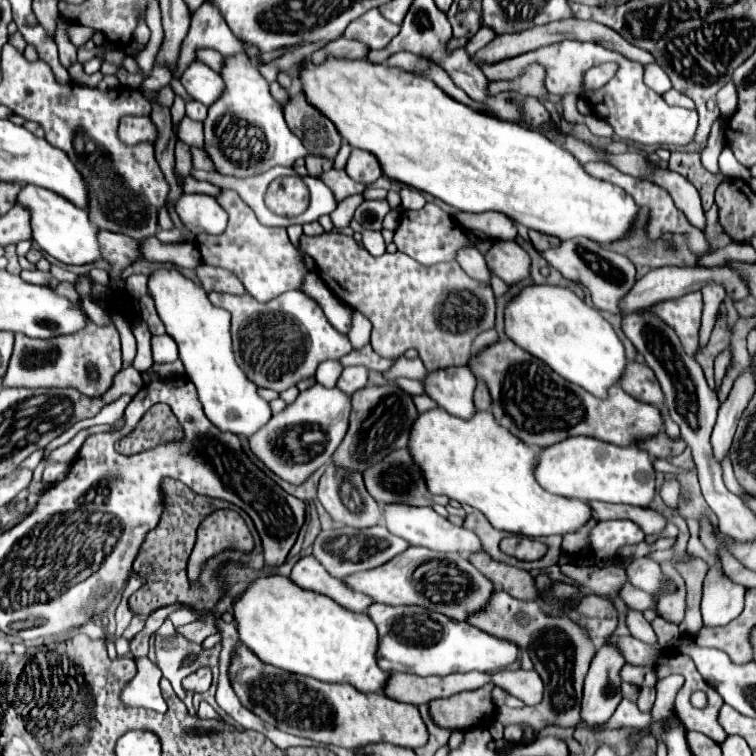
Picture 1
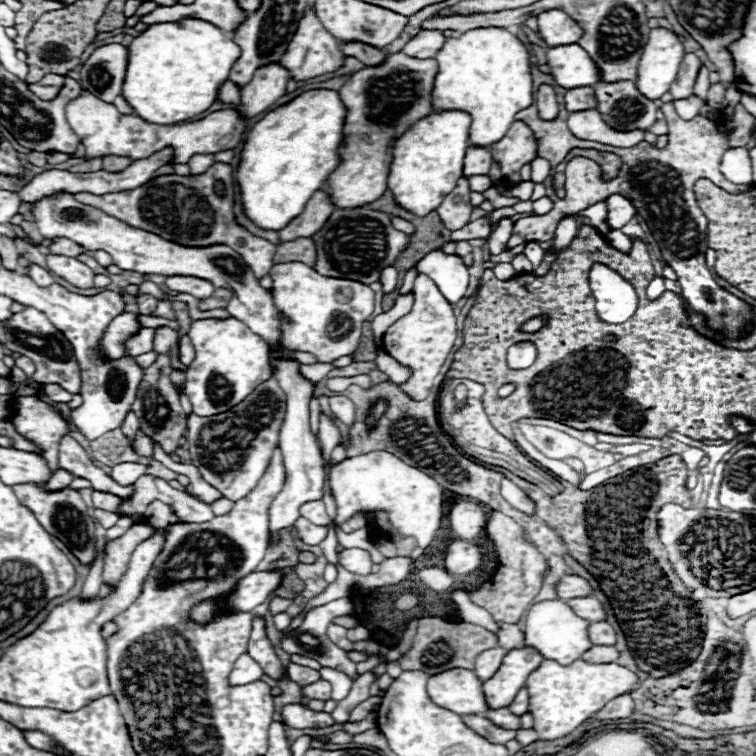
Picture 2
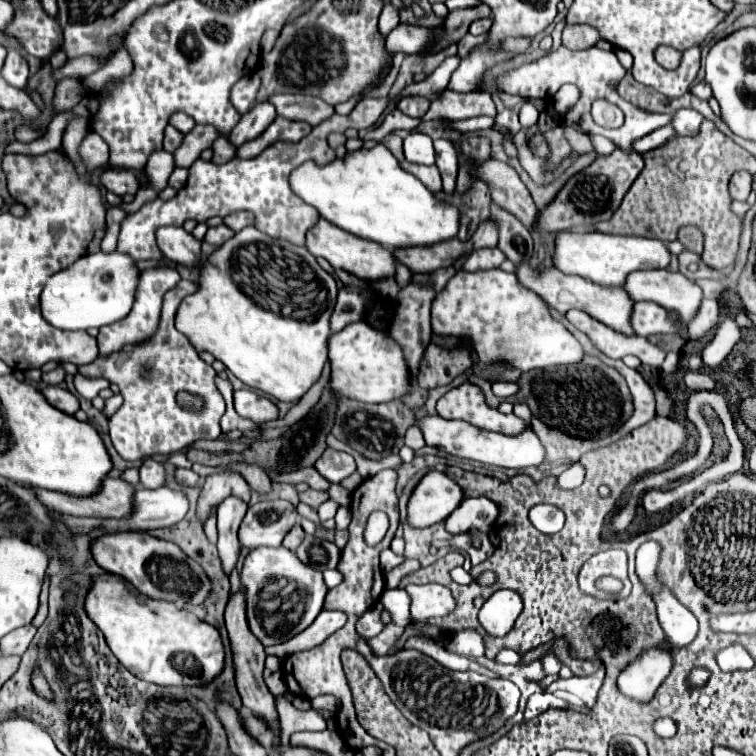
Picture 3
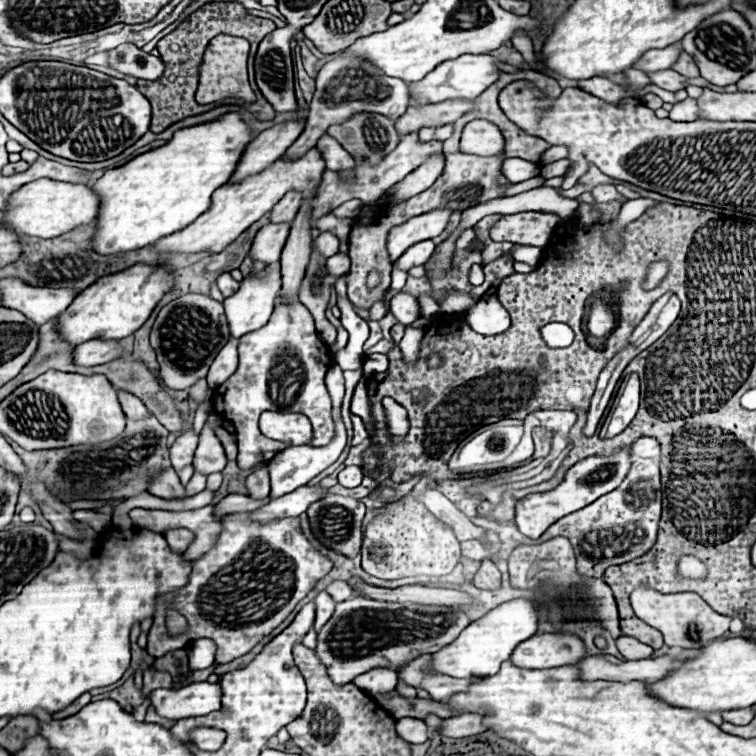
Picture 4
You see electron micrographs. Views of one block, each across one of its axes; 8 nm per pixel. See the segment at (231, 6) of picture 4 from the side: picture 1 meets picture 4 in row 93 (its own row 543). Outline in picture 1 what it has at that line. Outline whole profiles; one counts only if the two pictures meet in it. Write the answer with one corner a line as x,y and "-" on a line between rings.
170,478
162,482
162,488
164,488
166,508
162,512
160,524
148,532
148,536
144,538
144,544
140,546
140,552
134,560
134,566
132,566
132,570
138,576
142,576
146,582
140,590
136,590
130,596
130,610
134,614
152,614
154,610
174,604
174,602
186,602
198,610
214,610
216,604
220,602
220,598
224,596
220,592
220,586
214,586
212,592
202,594
202,590
198,586
192,586
188,582
186,562
196,544
198,526
202,524
202,520
208,514
220,510
220,500
194,494
190,488
186,488
184,484
170,480

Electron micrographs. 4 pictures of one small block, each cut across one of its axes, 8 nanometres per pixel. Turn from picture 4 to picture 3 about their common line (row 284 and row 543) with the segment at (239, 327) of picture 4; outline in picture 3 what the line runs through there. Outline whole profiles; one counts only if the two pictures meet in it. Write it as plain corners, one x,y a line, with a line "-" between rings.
262,500
248,506
248,512
240,524
238,538
248,550
260,546
280,546
286,532
296,524
298,512
286,500

